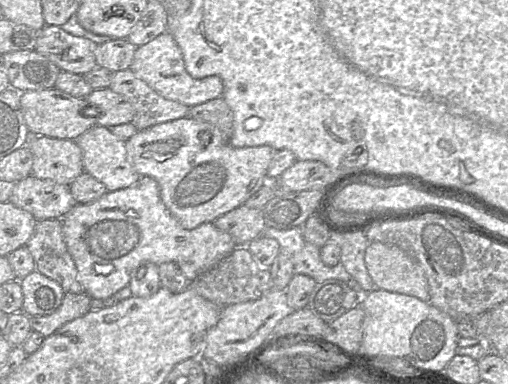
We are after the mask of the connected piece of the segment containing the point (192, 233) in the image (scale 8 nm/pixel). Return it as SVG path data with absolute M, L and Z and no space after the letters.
M142 176L133 186L108 191L94 202L76 203L62 217L62 225L67 250L77 269L77 279L83 286L84 293L94 299L106 299L129 285L131 273L141 263L152 262L159 266L162 263L175 262L184 276L193 281L237 247L234 239L216 228L213 222L204 223L191 230L183 228L164 205L158 183L148 176Z

